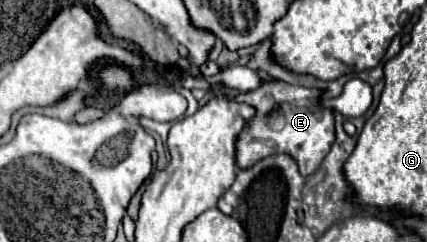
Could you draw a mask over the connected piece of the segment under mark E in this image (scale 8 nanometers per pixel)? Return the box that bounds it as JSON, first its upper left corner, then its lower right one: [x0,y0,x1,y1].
[235,81,335,175]

